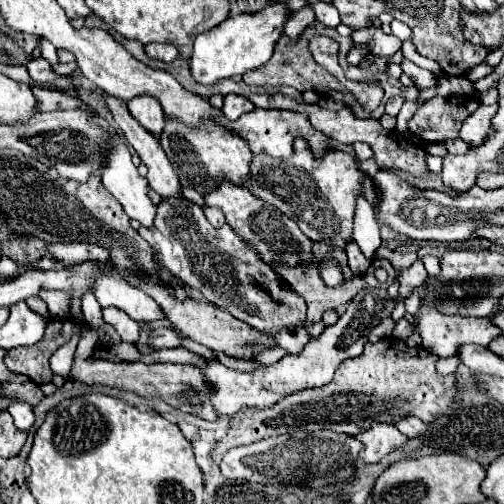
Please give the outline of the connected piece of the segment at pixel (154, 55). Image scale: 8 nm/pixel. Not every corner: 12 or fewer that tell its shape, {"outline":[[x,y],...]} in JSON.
{"outline":[[163,43],[145,45],[151,59],[171,63],[177,59],[177,49]]}

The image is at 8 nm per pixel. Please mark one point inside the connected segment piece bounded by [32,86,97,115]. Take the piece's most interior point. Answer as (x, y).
(49, 100)

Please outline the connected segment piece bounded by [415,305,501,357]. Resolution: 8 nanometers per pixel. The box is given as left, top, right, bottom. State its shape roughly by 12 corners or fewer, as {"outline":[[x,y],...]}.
{"outline":[[421,305],[423,349],[453,357],[465,343],[501,335],[485,317],[445,315]]}

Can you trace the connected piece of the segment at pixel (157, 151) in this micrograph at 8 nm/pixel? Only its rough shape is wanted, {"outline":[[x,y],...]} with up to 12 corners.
{"outline":[[103,93],[119,131],[147,165],[161,197],[179,197],[181,183],[165,151],[127,111],[127,101]]}

